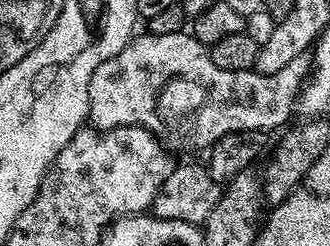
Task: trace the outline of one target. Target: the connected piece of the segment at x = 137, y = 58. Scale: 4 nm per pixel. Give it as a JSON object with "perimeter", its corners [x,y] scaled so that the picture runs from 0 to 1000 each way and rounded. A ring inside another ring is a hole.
{"perimeter":[[[442,126],[433,130],[433,150],[397,146],[367,207],[339,224],[339,240],[303,256],[291,289],[279,289],[279,321],[267,337],[267,492],[300,533],[379,508],[421,508],[427,524],[464,541],[515,614],[564,606],[573,589],[624,614],[670,557],[715,533],[821,533],[818,524],[842,520],[852,528],[870,504],[864,492],[876,484],[879,459],[885,476],[894,455],[903,386],[915,374],[927,317],[939,309],[942,276],[942,220],[921,211],[833,297],[785,297],[770,280],[679,289],[655,272],[655,256],[642,256],[627,187],[612,183],[573,130],[473,142]]]}

